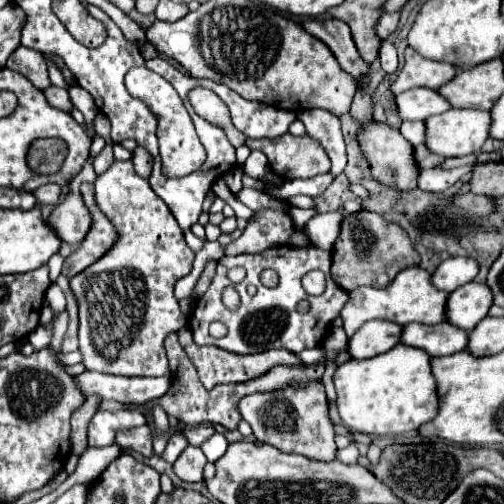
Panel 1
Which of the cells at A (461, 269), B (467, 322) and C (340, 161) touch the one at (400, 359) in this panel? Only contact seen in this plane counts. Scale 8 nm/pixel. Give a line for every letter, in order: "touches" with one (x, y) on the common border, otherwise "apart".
A: apart
B: apart
C: apart

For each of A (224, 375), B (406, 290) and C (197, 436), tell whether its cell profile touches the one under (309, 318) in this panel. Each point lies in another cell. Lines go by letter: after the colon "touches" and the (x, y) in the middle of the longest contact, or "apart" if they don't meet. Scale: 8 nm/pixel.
A: touches (236, 352)
B: touches (344, 305)
C: apart

